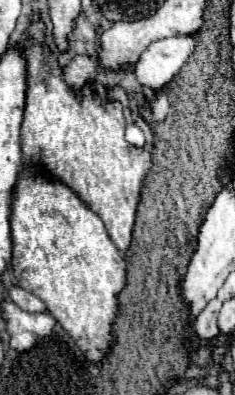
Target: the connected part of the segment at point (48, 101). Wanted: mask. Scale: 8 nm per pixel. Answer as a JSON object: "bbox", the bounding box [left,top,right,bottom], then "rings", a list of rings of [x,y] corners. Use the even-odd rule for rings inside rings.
{"bbox":[22,22,152,252],"rings":[[[36,22],[30,34],[32,38],[22,40],[26,60],[30,62],[30,90],[26,92],[22,122],[22,160],[42,166],[44,172],[72,188],[102,218],[118,250],[126,252],[132,240],[142,182],[152,166],[150,152],[128,144],[124,138],[126,122],[120,102],[104,102],[92,88],[84,88],[78,100],[62,82],[62,76],[52,76],[46,64],[38,64],[48,60],[42,22]]]}

